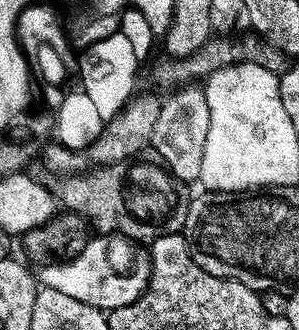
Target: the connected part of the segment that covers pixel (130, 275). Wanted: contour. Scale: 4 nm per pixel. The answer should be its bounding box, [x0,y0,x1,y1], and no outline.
[36,233,150,313]

